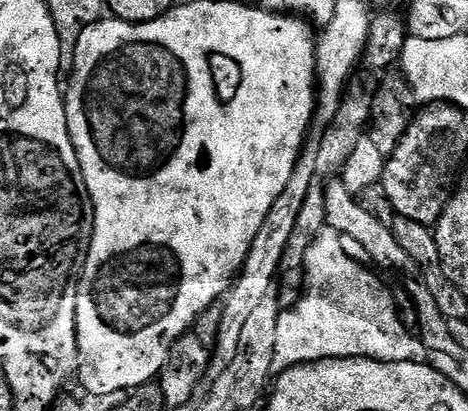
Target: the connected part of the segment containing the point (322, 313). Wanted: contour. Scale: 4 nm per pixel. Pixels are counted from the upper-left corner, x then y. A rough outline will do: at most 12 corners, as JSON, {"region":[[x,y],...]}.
{"region":[[325,228],[278,314],[275,374],[421,362],[378,277]]}

